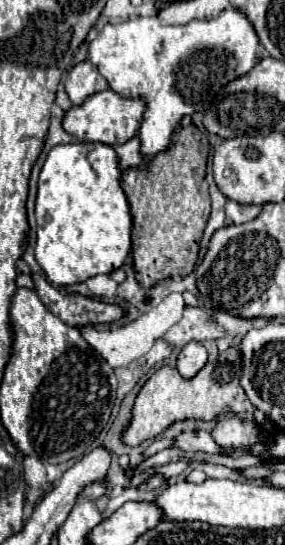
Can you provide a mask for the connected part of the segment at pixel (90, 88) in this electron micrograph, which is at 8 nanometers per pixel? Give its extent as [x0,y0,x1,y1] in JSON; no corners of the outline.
[66,60,108,106]

